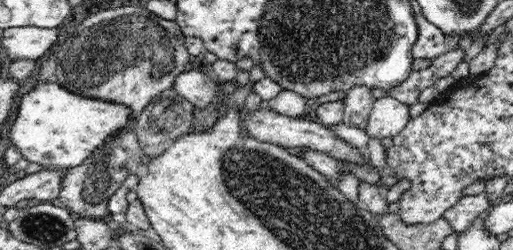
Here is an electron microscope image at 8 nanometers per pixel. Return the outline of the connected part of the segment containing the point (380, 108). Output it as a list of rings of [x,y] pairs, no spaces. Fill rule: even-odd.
[[[395,98],[377,99],[364,128],[366,139],[393,139],[398,136],[408,124],[409,109]]]

